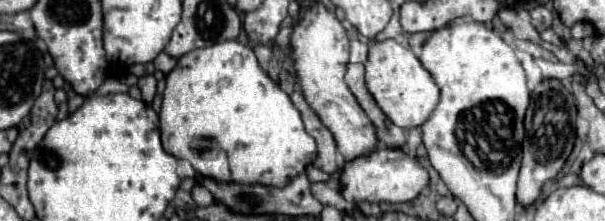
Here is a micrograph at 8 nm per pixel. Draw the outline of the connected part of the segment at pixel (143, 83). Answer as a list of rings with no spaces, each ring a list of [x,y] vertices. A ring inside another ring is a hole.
[[[142,76],[138,80],[138,86],[142,90],[142,100],[150,104],[154,100],[154,94],[156,94],[156,78],[154,76]]]

